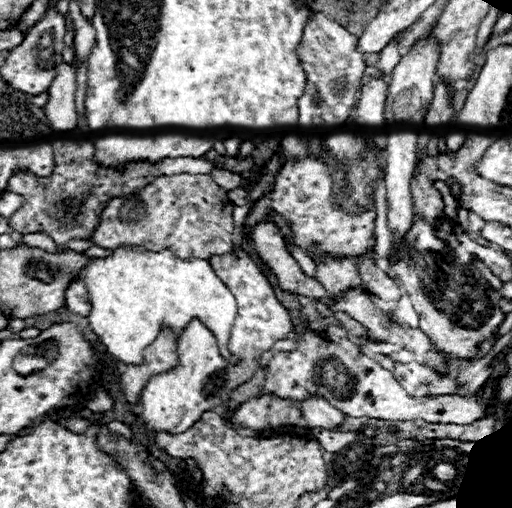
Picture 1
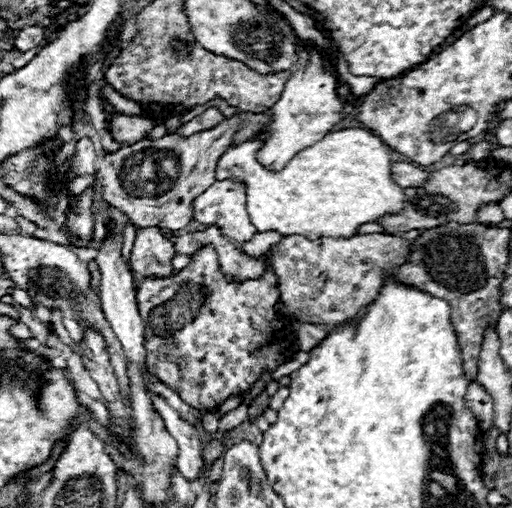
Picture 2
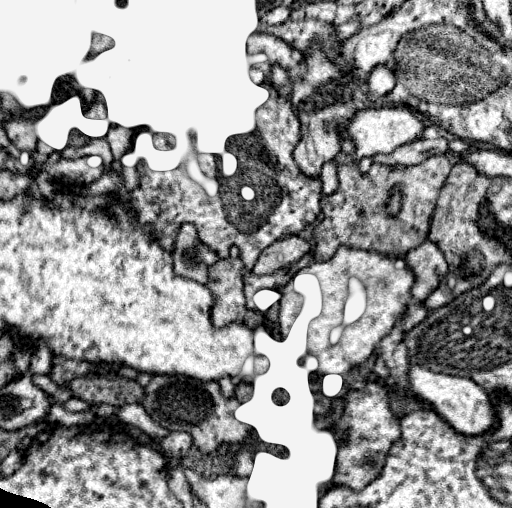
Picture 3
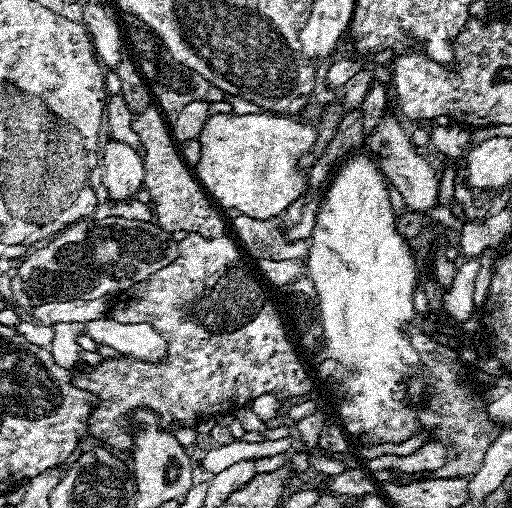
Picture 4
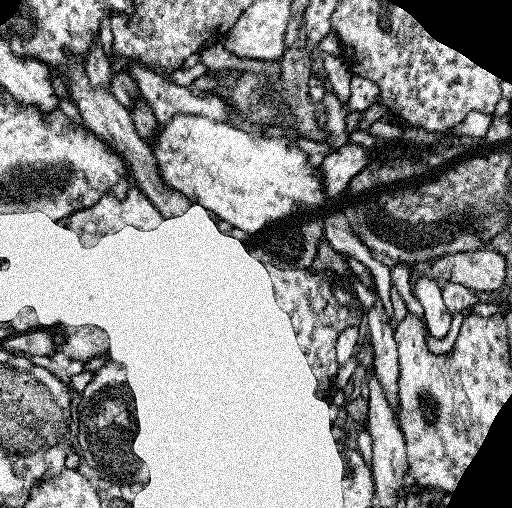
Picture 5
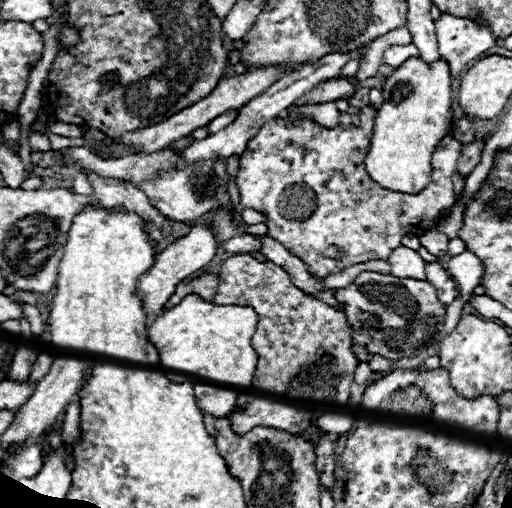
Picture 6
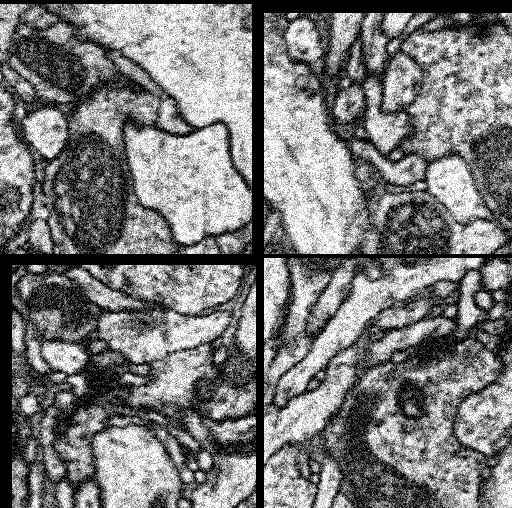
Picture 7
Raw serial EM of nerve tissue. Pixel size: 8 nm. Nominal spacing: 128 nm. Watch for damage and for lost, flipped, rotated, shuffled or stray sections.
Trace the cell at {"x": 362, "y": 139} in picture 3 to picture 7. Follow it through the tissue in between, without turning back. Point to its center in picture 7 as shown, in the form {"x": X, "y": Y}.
{"x": 44, "y": 127}

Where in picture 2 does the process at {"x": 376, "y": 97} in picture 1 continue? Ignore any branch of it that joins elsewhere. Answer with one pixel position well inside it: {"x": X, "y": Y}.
{"x": 189, "y": 445}

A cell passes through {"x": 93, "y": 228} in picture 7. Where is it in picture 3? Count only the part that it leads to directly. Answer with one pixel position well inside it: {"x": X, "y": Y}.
{"x": 353, "y": 214}

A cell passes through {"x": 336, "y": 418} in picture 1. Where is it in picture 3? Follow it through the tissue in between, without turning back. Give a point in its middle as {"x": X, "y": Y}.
{"x": 490, "y": 163}

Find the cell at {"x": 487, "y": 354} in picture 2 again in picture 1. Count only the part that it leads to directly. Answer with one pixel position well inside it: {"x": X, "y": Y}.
{"x": 60, "y": 115}

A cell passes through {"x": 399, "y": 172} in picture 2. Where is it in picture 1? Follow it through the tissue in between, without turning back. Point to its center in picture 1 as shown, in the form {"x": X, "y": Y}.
{"x": 77, "y": 299}

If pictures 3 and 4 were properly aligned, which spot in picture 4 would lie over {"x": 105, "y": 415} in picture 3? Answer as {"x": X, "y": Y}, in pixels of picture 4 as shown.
{"x": 475, "y": 338}

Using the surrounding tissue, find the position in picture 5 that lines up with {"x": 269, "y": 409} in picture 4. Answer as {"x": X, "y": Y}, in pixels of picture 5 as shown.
{"x": 357, "y": 334}

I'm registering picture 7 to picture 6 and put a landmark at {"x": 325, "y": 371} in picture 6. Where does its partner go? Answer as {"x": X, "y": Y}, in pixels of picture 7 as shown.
{"x": 86, "y": 220}

